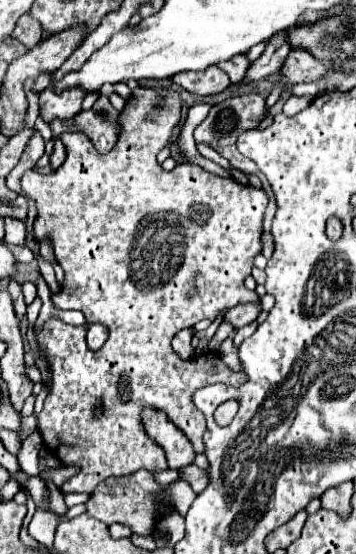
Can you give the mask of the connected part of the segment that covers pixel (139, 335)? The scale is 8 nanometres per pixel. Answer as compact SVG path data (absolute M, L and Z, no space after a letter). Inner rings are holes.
M138 86L118 116L118 142L108 154L100 154L84 132L66 132L60 136L68 150L66 162L50 174L28 170L20 182L22 192L34 200L38 210L34 220L36 238L52 242L54 256L66 276L62 290L52 294L52 300L58 308L84 312L86 318L86 326L68 326L60 320L50 320L38 334L54 374L52 392L38 414L38 430L56 458L66 466L78 464L82 468L78 476L64 482L64 492L92 492L96 484L110 476L126 476L142 468L148 472L168 468L164 450L160 450L144 428L144 408L164 412L188 436L196 453L204 453L206 423L202 412L194 408L194 392L214 382L240 388L248 380L242 372L232 372L220 356L182 360L170 346L180 328L192 328L204 318L218 318L222 310L236 304L260 302L260 296L244 286L244 278L252 270L252 258L262 250L262 216L268 204L264 190L210 174L198 165L183 163L172 172L160 168L156 154L165 148L178 126L180 106L182 98L174 88ZM90 324L108 328L108 340L100 350L92 350L86 342ZM96 400L104 404L100 418L92 414Z

